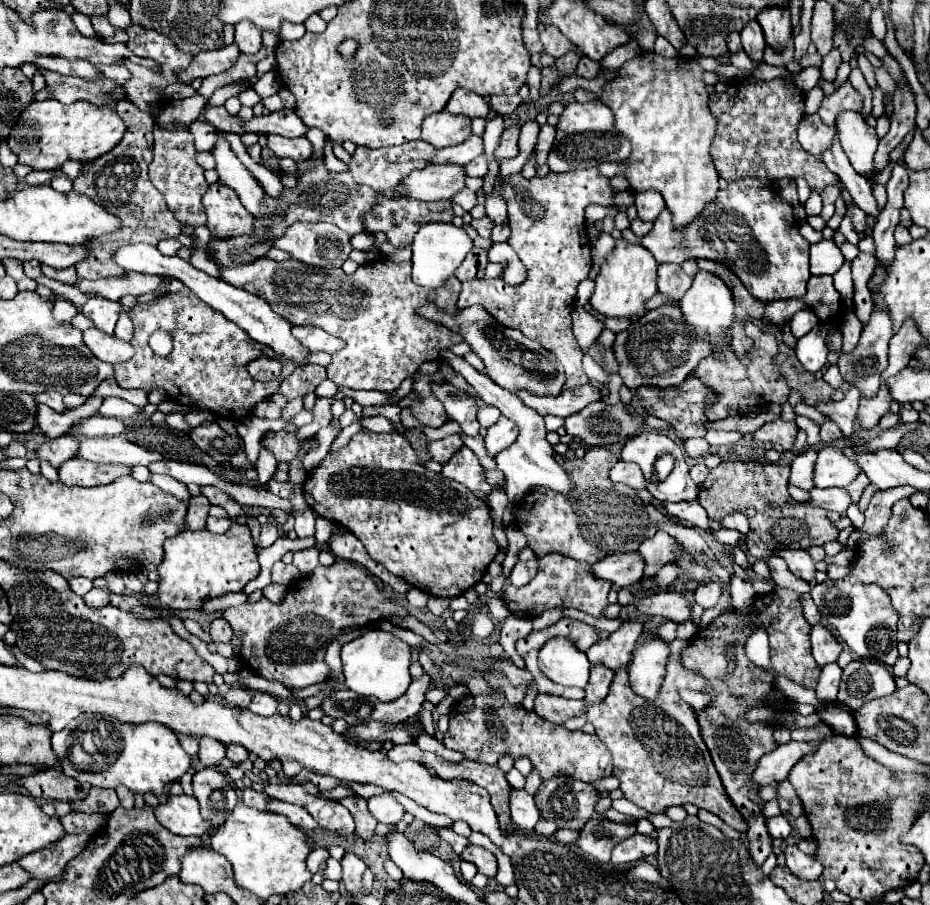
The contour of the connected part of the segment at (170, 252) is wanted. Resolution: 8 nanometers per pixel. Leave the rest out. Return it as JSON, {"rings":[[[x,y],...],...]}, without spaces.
{"rings":[[[175,239],[161,241],[157,248],[165,256],[174,256],[181,247],[181,243]]]}

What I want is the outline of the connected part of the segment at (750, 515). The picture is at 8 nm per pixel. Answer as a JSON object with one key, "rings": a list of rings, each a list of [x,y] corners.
{"rings":[[[721,462],[711,470],[709,478],[699,486],[699,504],[707,510],[709,518],[721,520],[727,514],[741,512],[749,520],[749,532],[745,538],[749,554],[757,560],[769,558],[773,550],[823,546],[839,538],[839,530],[827,518],[825,510],[813,506],[795,506],[787,492],[789,468],[779,464],[759,464],[759,462]]]}

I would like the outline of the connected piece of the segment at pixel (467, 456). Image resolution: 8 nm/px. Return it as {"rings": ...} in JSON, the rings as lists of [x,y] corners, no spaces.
{"rings":[[[467,446],[457,450],[451,456],[451,460],[443,464],[441,474],[445,478],[461,482],[463,486],[467,486],[481,500],[485,500],[485,496],[491,492],[491,486],[485,480],[485,468],[479,464],[477,456]]]}

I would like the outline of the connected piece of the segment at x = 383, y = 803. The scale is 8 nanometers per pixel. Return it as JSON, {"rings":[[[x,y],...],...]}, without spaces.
{"rings":[[[379,794],[369,798],[369,810],[383,824],[397,824],[403,818],[403,806],[395,800],[393,794]]]}

